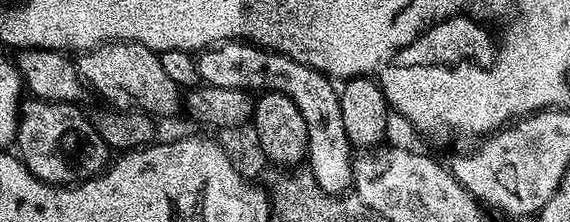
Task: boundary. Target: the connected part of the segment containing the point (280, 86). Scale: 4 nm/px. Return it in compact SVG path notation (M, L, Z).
M225 41L215 49L205 49L199 52L196 68L200 74L201 82L209 87L242 89L249 93L277 91L290 97L290 101L294 101L294 105L298 105L298 113L302 113L302 121L306 121L306 133L308 134L306 165L312 170L315 181L326 193L335 196L344 195L352 187L354 148L346 137L346 128L342 122L342 105L337 84L327 75L323 75L321 71L310 65L294 61L288 55L270 51L267 47L257 47L255 43L247 41Z

